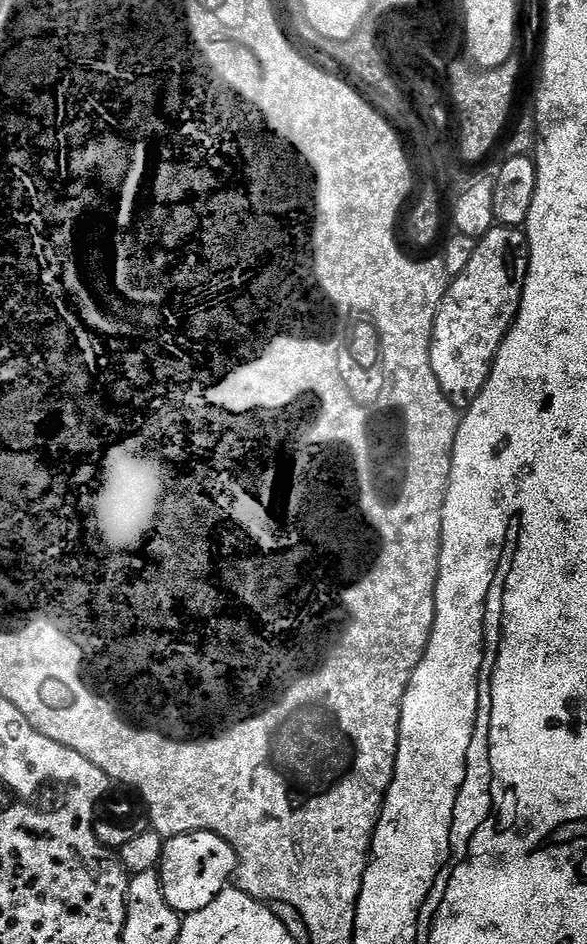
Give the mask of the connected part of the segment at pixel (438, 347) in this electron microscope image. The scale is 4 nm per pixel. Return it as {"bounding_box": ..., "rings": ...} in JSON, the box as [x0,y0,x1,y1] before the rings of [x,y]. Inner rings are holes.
{"bounding_box":[432,226,527,409],"rings":[[[494,226],[480,237],[470,266],[449,283],[432,331],[432,369],[457,409],[467,409],[486,386],[498,350],[520,313],[527,273],[527,235],[519,228]]]}

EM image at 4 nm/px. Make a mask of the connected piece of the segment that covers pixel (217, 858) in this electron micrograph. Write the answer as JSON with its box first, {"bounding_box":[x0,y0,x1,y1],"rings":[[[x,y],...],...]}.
{"bounding_box":[158,832,237,914],"rings":[[[187,832],[169,836],[164,841],[158,869],[162,894],[166,894],[166,902],[170,902],[176,912],[191,914],[202,910],[229,887],[237,863],[236,852],[230,842],[213,832]]]}

